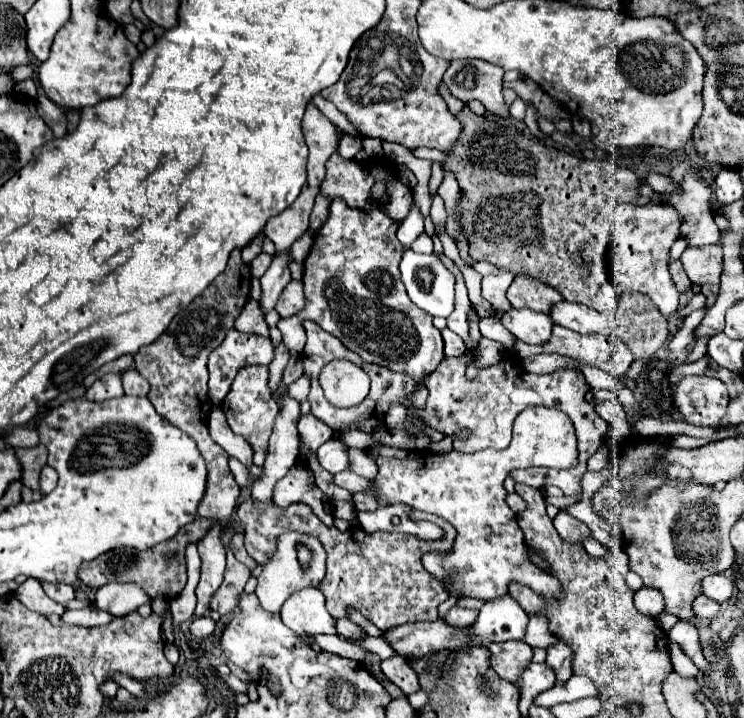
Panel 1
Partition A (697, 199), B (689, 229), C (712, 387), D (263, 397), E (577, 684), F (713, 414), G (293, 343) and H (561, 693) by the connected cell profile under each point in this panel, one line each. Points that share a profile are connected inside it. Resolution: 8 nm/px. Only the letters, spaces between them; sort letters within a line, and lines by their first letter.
A B
C F
D
E H
G

